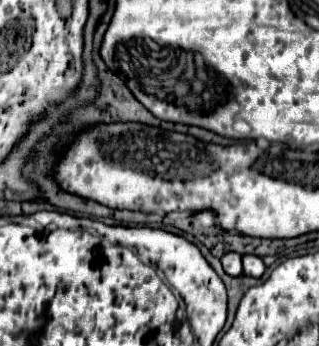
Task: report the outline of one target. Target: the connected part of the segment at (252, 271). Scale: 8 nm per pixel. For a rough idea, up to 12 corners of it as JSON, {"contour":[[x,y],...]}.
{"contour":[[244,255],[244,275],[262,277],[266,269],[256,255]]}

